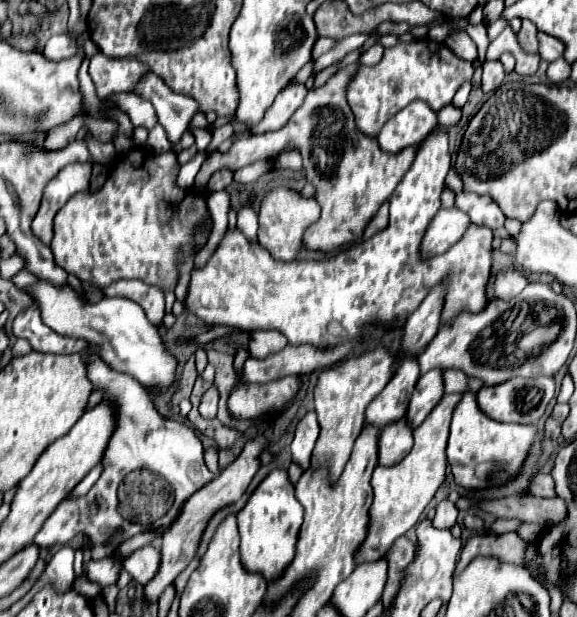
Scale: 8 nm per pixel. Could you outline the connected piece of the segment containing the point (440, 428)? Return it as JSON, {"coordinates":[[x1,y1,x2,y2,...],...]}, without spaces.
{"coordinates":[[444,394,442,400,434,406,434,410,428,414,428,418,418,428,414,428,414,446,410,454,394,466,376,466,372,474,374,502,370,506,368,534,354,554,356,564,384,558,390,546,394,544,394,540,404,536,422,518,424,508,434,498,436,490,440,488,446,476,448,426,450,426,452,410,458,400,460,394]]}

